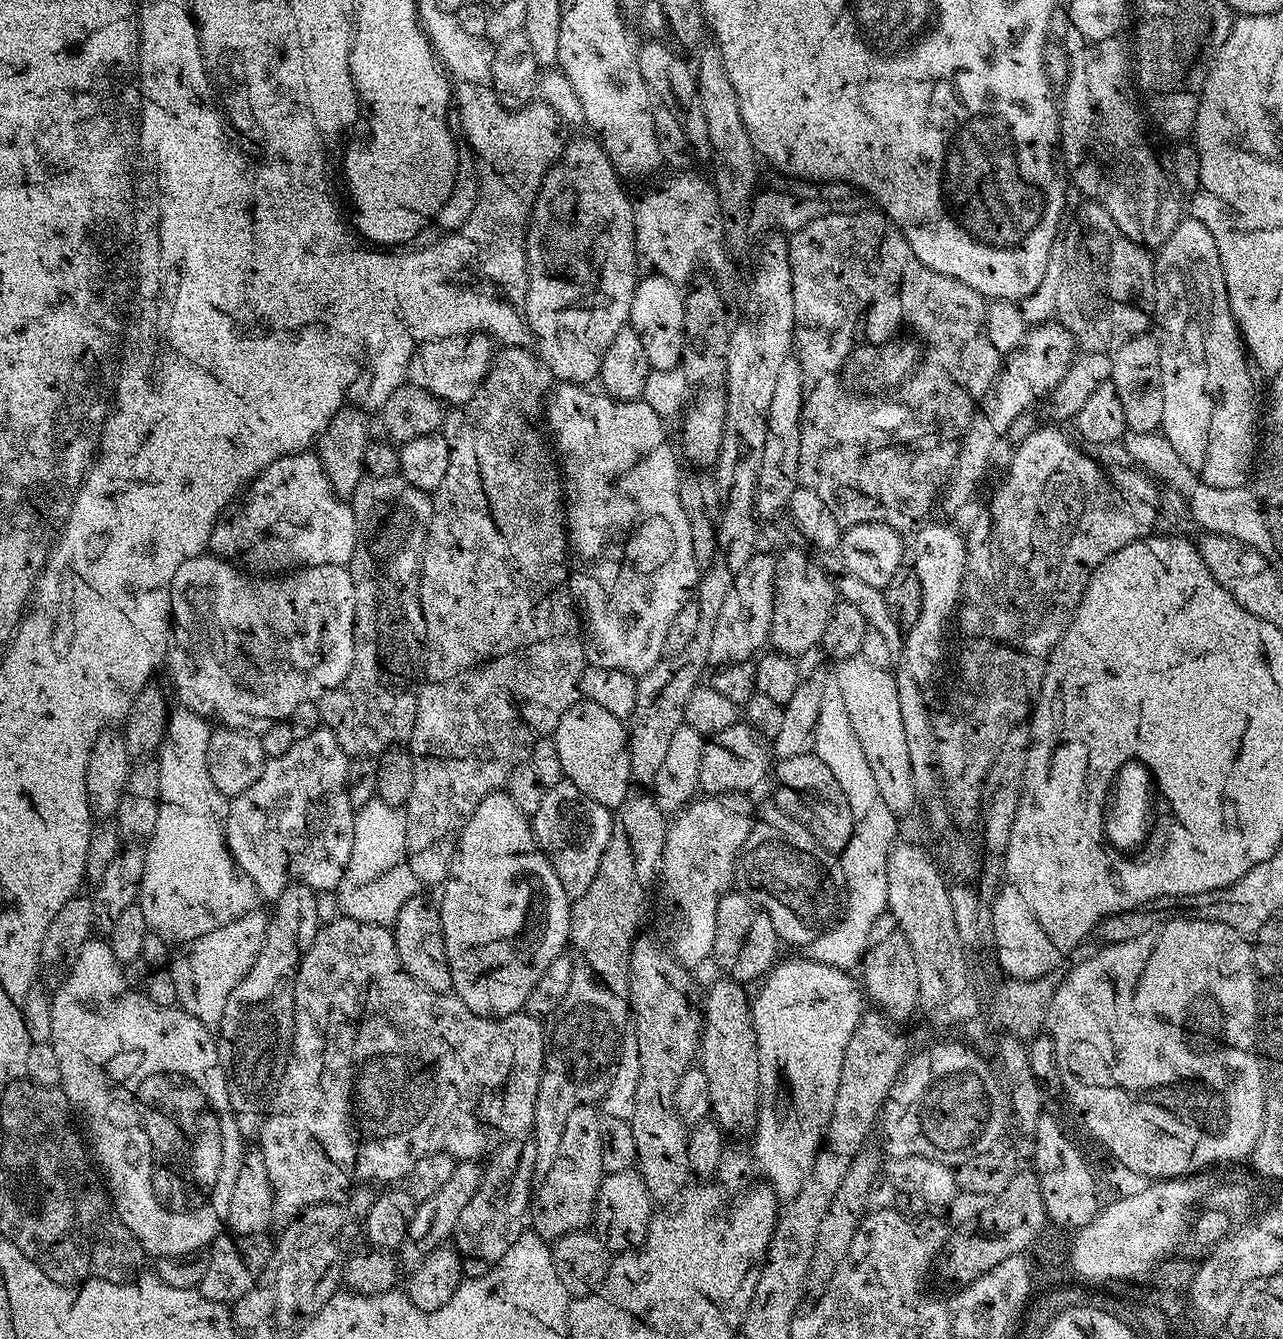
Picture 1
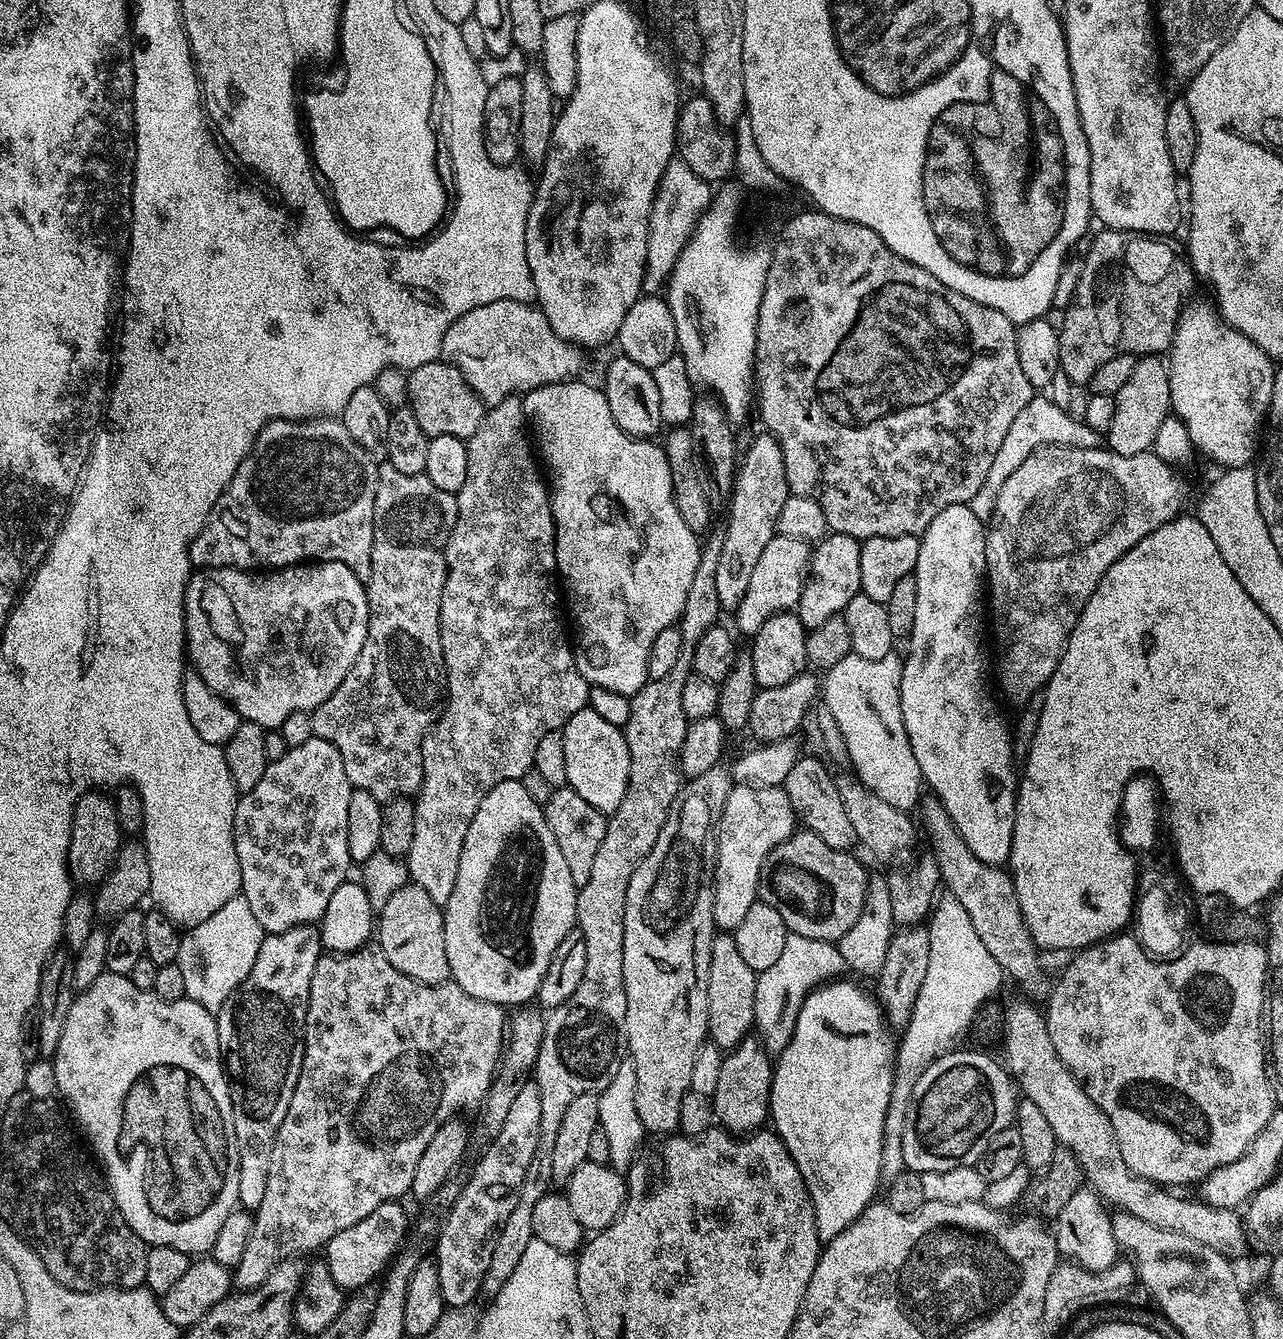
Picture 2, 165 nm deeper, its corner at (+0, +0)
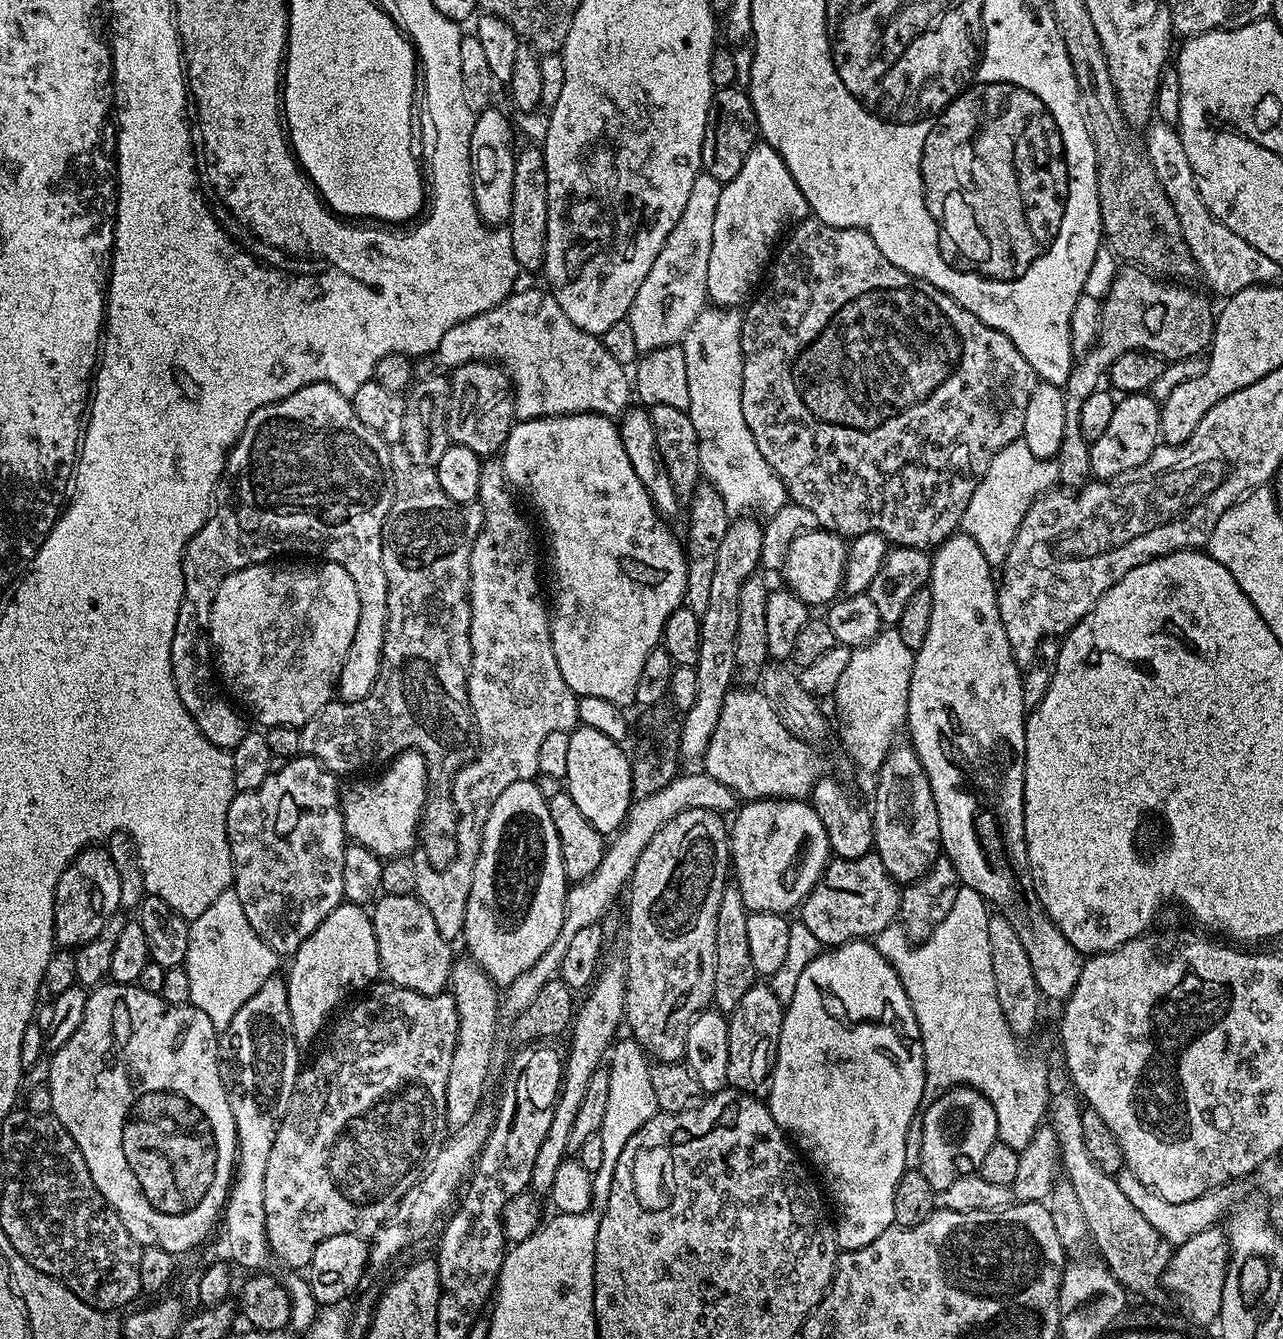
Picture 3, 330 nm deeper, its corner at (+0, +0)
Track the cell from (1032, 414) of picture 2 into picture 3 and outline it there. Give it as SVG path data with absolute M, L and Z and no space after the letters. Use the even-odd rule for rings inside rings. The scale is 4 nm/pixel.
M1022 438L1004 446L991 459L982 482L978 484L969 505L966 506L961 520L961 533L977 542L992 565L1003 565L1026 510L1037 497L1057 485L1057 472L1058 466L1053 461L1042 461L1032 456L1029 446Z

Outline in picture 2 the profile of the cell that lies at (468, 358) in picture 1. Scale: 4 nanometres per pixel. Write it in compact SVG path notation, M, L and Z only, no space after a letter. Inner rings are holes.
M517 300L486 302L486 306L462 314L446 330L438 352L459 370L488 406L519 397L538 386L577 379L584 368L585 356L577 345L554 334L550 322L546 322L546 314L535 303L523 304Z

